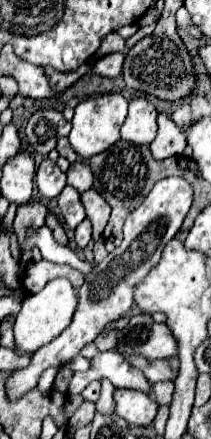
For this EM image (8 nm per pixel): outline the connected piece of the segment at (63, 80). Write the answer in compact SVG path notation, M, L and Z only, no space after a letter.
M84 64L84 66L80 66L78 70L74 70L74 72L68 72L68 74L60 74L60 72L56 72L56 70L52 70L50 66L44 66L44 74L48 74L48 82L52 82L52 88L54 90L66 90L68 86L72 86L76 80L80 80L80 76L84 76L86 74L86 70L88 70L88 64Z

